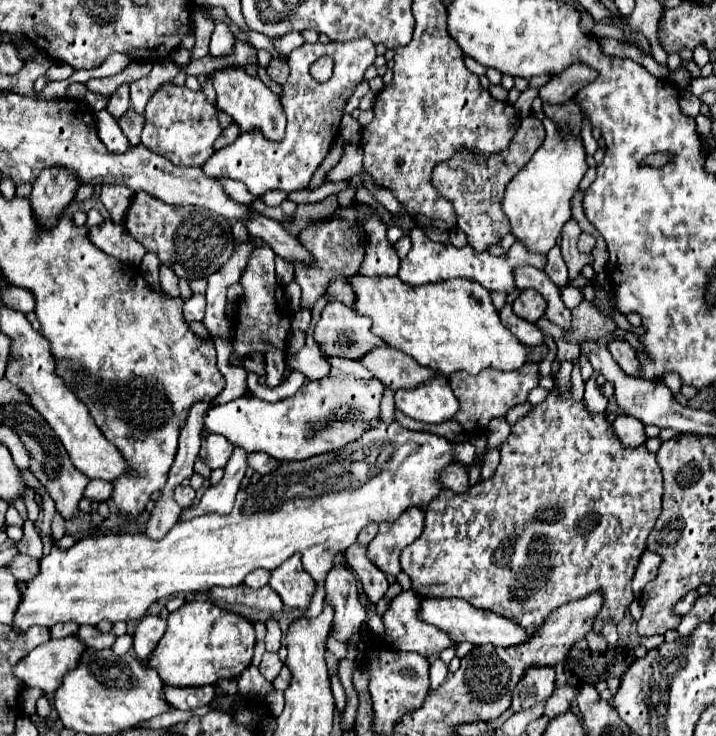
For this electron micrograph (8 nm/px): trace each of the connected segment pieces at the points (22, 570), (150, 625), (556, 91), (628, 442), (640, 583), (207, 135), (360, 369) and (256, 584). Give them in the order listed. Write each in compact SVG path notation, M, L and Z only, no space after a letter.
M18 554L18 556L12 560L10 570L12 570L12 574L14 574L20 582L28 582L28 580L30 580L32 576L36 576L36 572L40 570L40 562L38 562L36 558Z
M144 616L134 632L134 650L138 660L148 660L166 632L166 620L158 616Z
M584 62L572 64L564 72L556 74L546 86L540 88L540 98L544 102L550 102L550 104L564 104L580 88L584 88L586 84L590 84L590 80L594 80L596 76L598 74L594 72L592 66L588 66Z
M618 416L614 422L614 432L624 446L638 446L646 442L644 424L640 424L640 420L632 420L630 416Z
M646 550L640 556L640 562L636 566L636 574L634 574L634 580L632 580L632 588L634 588L634 596L636 598L640 598L642 588L652 580L652 576L656 576L660 564L662 564L662 556L658 556L652 550Z
M172 82L162 86L146 106L146 124L142 130L142 144L168 158L176 166L202 166L214 154L214 142L222 128L218 124L218 110L210 104L202 90L188 90Z
M322 352L322 354L323 358L330 364L331 367L337 368L343 373L354 374L355 376L364 378L364 380L372 377L372 374L357 361L346 360L343 358L328 358L324 352Z
M256 570L256 572L250 572L250 574L246 576L244 584L250 586L250 588L254 588L254 590L258 590L258 588L262 588L262 586L268 584L268 576L270 576L268 570Z

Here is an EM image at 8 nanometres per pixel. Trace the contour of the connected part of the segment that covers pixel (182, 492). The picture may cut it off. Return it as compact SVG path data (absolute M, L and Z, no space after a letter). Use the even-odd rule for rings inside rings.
M176 486L176 490L174 490L174 500L176 500L182 508L190 508L190 506L194 504L194 500L196 500L196 492L194 492L194 488L190 488L190 486Z

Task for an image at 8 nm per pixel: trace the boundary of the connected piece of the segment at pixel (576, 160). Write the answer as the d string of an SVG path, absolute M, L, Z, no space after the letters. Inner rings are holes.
M544 118L546 140L536 150L532 160L518 172L518 176L508 184L502 208L512 224L512 234L526 244L528 250L546 254L558 240L562 226L572 218L570 202L578 190L580 180L584 178L586 150L580 136L564 132L556 122Z

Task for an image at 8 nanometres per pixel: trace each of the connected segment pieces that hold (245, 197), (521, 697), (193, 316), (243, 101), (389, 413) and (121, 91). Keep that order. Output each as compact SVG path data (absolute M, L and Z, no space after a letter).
M224 178L224 180L220 180L220 184L224 186L226 194L232 196L232 200L236 200L238 204L250 206L250 204L256 200L256 196L252 196L252 194L248 192L248 188L244 188L244 184L240 184L240 182L236 182L236 180L228 180L228 178Z
M528 668L528 672L524 672L524 680L516 684L510 708L518 712L522 708L536 706L540 700L550 698L556 688L554 676L554 668Z
M194 294L190 300L184 302L184 318L186 322L202 322L204 318L204 310L206 310L206 298L202 294Z
M228 68L228 70L218 70L214 74L214 90L218 96L218 108L224 110L234 118L234 122L240 126L242 132L252 132L258 130L264 138L268 140L282 140L284 138L284 126L286 126L286 116L282 110L282 104L274 92L262 80L250 76L244 68Z
M386 388L386 392L384 392L380 410L382 410L382 420L384 420L386 424L394 422L394 392L392 392L390 388Z
M124 84L110 96L110 104L108 104L106 110L114 118L120 118L128 108L130 108L130 92L128 92L128 84Z

